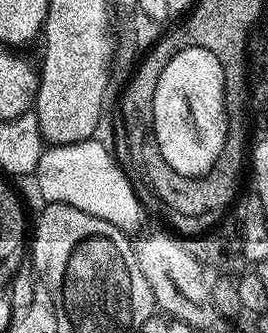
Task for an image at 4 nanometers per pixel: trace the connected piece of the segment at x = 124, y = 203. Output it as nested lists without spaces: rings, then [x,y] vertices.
[[[99,140],[74,142],[68,146],[52,145],[44,149],[34,170],[33,180],[39,185],[39,194],[44,198],[42,200],[44,203],[64,202],[81,212],[89,212],[89,216],[97,216],[109,224],[118,226],[124,232],[130,231],[130,226],[143,218],[143,206],[139,203],[130,180],[123,175],[122,168],[111,159],[110,152],[99,143]]]

